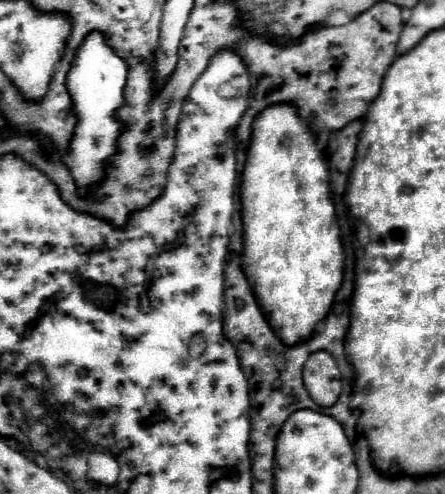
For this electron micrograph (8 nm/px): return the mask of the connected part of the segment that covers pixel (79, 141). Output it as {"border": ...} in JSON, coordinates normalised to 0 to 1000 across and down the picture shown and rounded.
{"border":[[[204,65],[155,142],[151,154],[151,182],[164,198],[164,223],[169,235],[187,247],[173,251],[173,267],[164,275],[155,308],[142,316],[151,328],[173,377],[178,393],[191,393],[191,385],[222,368],[231,360],[231,336],[236,324],[258,308],[263,296],[263,275],[272,267],[272,251],[258,243],[258,223],[276,215],[276,174],[281,174],[281,154],[285,154],[285,130],[249,105],[249,97],[236,89],[227,65]]]}

